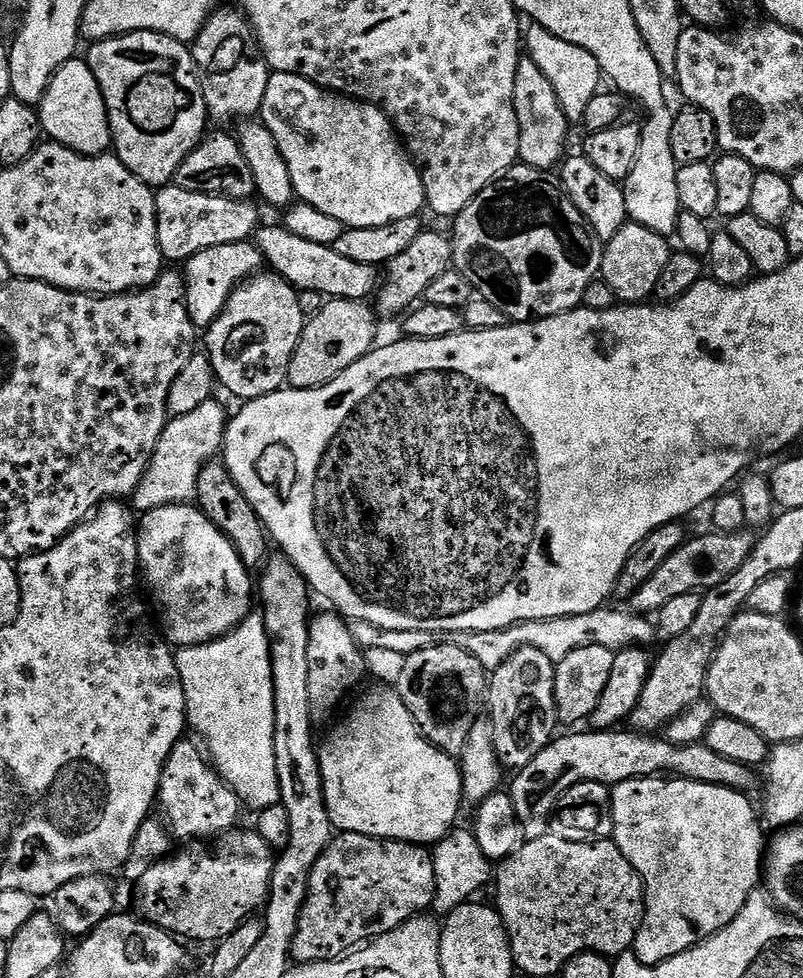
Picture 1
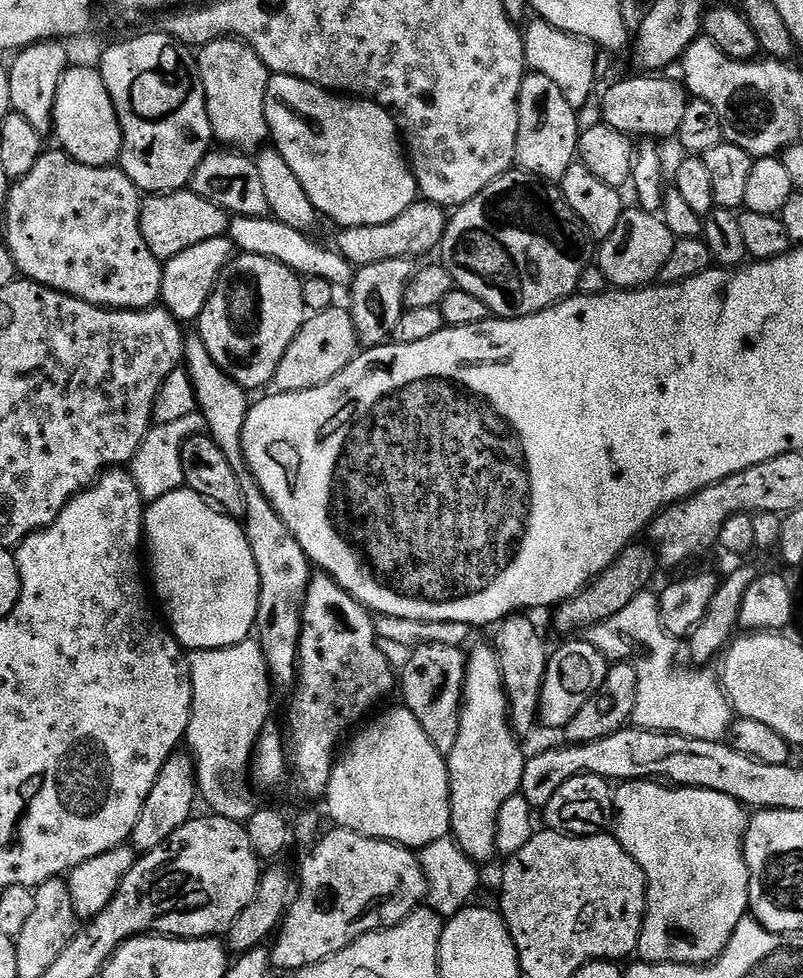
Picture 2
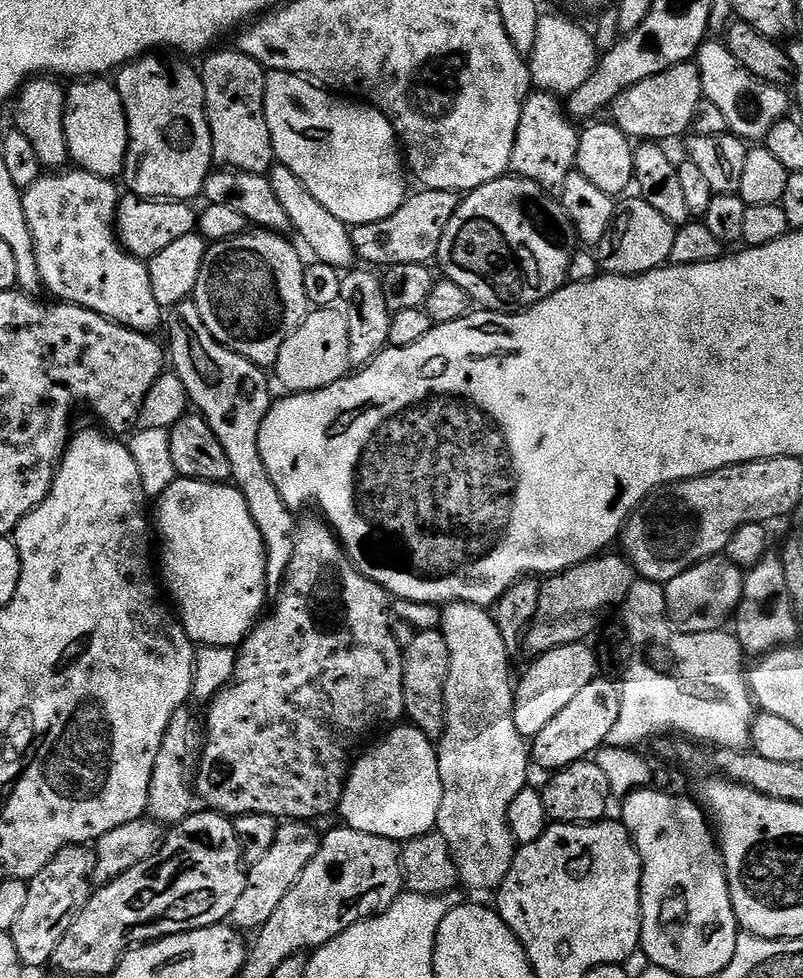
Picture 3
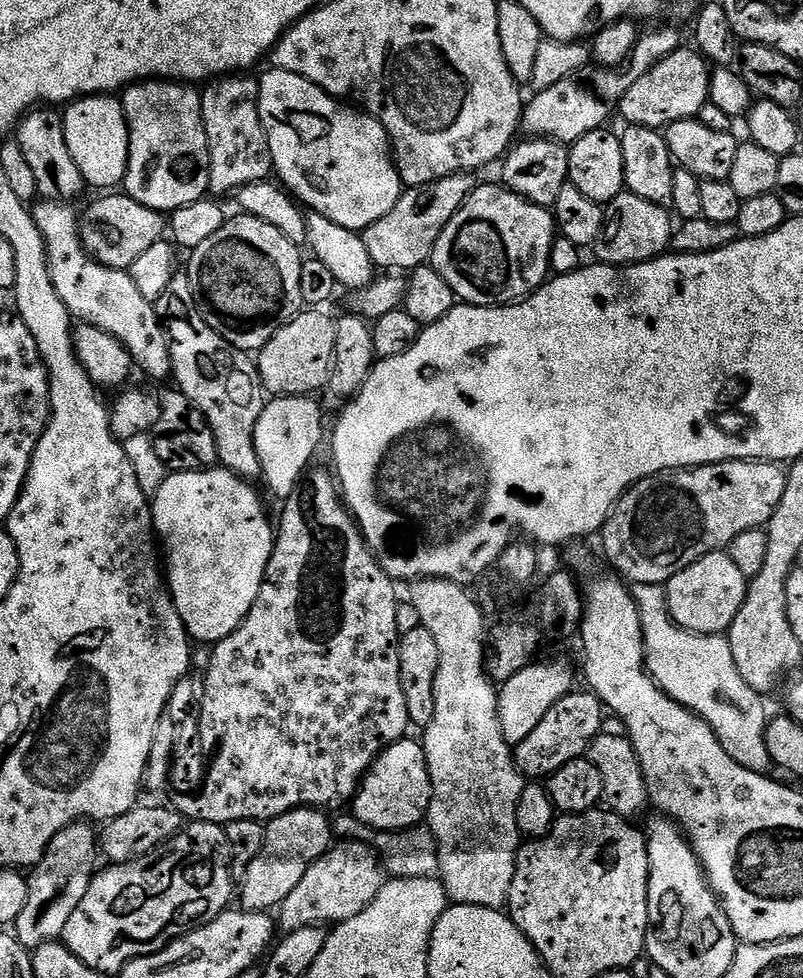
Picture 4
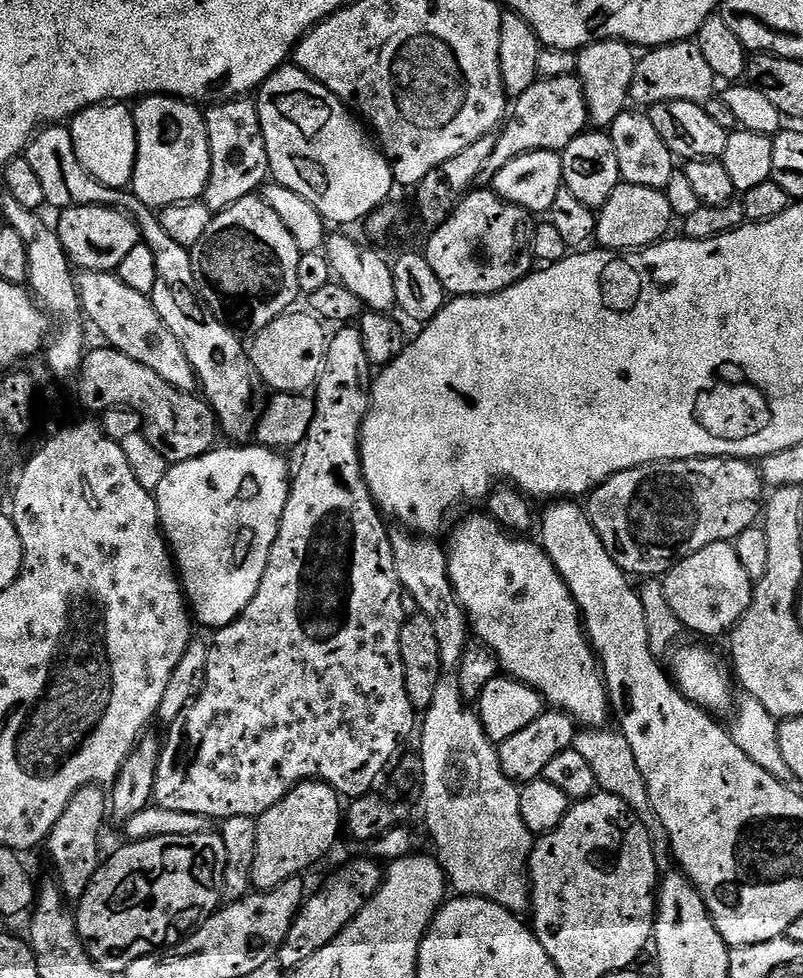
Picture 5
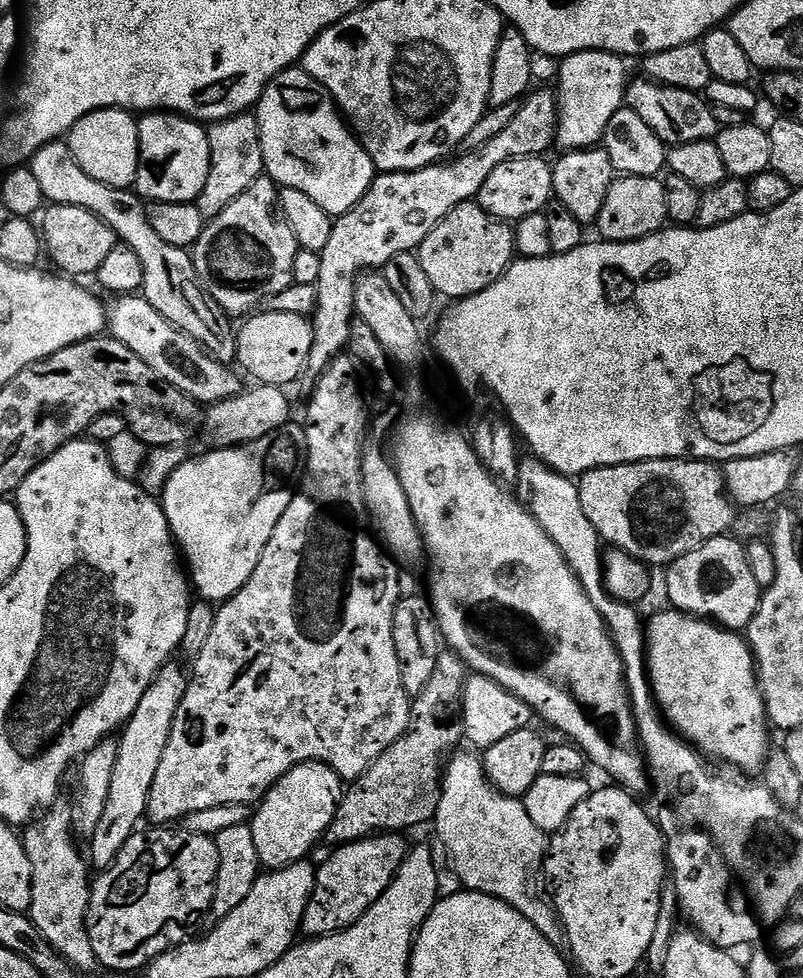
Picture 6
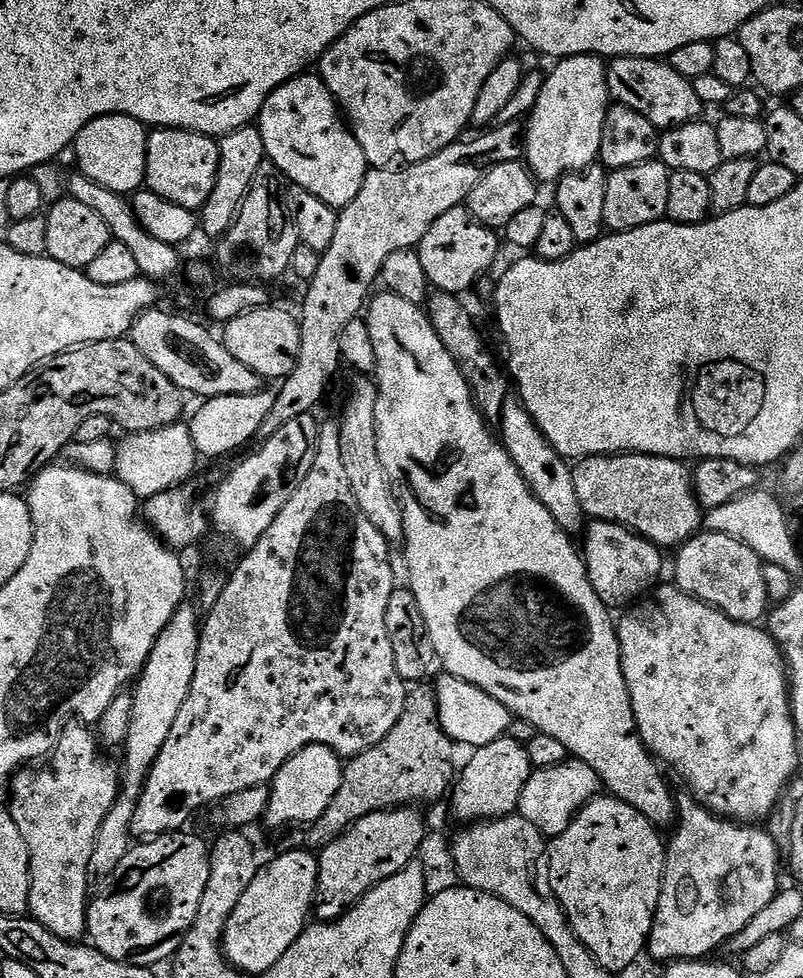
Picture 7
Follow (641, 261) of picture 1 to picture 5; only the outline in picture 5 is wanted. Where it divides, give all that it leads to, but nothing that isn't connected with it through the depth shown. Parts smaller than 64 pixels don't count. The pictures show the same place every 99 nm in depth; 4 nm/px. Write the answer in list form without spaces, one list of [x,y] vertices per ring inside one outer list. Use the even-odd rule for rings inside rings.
[[[620,183],[610,198],[598,210],[595,243],[610,252],[630,252],[659,244],[669,235],[668,227],[674,223],[670,202],[659,188]]]

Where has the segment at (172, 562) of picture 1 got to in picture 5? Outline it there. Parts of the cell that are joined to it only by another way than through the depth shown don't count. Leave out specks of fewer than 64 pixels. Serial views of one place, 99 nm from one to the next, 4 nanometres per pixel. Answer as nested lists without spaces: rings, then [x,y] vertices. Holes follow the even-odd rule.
[[[217,446],[212,451],[202,454],[198,458],[190,458],[181,464],[173,464],[169,467],[168,473],[162,480],[161,485],[155,490],[156,505],[160,515],[160,527],[164,534],[164,539],[168,542],[173,561],[178,569],[178,575],[182,581],[186,603],[194,617],[197,625],[205,624],[211,630],[225,628],[227,624],[237,619],[242,610],[254,598],[258,586],[262,582],[262,574],[268,569],[268,559],[270,550],[278,538],[278,530],[282,522],[282,514],[286,510],[286,502],[290,491],[290,468],[288,472],[288,460],[283,451],[260,446],[261,448],[248,448],[252,446],[228,446],[232,448],[223,448]]]

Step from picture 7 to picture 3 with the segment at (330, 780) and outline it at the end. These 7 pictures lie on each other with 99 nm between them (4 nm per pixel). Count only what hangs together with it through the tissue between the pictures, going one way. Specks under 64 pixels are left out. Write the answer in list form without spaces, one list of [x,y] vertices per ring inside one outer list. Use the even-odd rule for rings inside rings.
[[[284,822],[277,827],[274,846],[270,846],[270,850],[266,850],[266,854],[262,854],[262,858],[258,858],[258,862],[247,869],[248,885],[246,890],[242,890],[242,898],[238,898],[229,916],[234,928],[254,932],[270,920],[282,898],[290,894],[294,882],[298,882],[302,870],[306,870],[320,848],[321,837],[318,832],[316,836],[312,828],[315,827],[308,822]]]

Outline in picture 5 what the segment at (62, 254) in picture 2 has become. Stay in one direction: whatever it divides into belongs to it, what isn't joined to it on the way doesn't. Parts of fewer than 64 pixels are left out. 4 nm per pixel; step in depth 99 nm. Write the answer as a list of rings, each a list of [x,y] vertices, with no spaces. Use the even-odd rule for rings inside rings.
[[[80,272],[75,277],[75,282],[80,295],[80,306],[83,315],[91,327],[93,324],[104,335],[103,343],[105,345],[114,347],[122,354],[134,358],[134,362],[142,362],[142,366],[150,366],[150,370],[154,370],[154,374],[158,374],[158,378],[166,378],[166,382],[170,382],[172,388],[190,393],[197,391],[198,381],[194,370],[190,366],[190,358],[186,358],[178,338],[174,338],[174,334],[170,334],[170,330],[154,310],[149,297],[138,294],[138,290],[130,290],[130,286],[126,286],[120,281],[119,275],[111,272]]]

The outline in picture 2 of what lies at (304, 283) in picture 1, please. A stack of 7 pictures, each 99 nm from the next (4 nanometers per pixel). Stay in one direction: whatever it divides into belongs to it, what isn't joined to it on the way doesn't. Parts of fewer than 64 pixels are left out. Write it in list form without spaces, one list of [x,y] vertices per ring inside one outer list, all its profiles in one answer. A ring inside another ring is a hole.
[[[232,216],[226,233],[229,240],[240,252],[253,252],[262,258],[274,258],[274,262],[282,262],[291,272],[301,278],[317,276],[326,278],[326,282],[337,286],[348,286],[352,283],[354,266],[335,247],[319,244],[308,237],[307,231],[299,232],[294,226],[286,226],[286,222],[266,216]]]

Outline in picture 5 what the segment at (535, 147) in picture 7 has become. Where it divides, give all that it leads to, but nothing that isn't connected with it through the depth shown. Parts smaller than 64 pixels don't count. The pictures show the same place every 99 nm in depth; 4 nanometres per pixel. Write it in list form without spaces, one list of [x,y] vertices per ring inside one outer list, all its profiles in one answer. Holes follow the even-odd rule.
[[[599,40],[580,49],[576,58],[575,75],[580,77],[580,85],[584,87],[589,121],[597,129],[607,129],[614,118],[618,118],[618,114],[629,107],[637,59],[633,45],[622,40]]]

